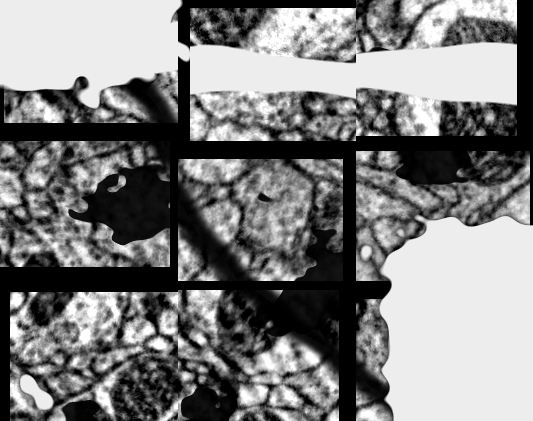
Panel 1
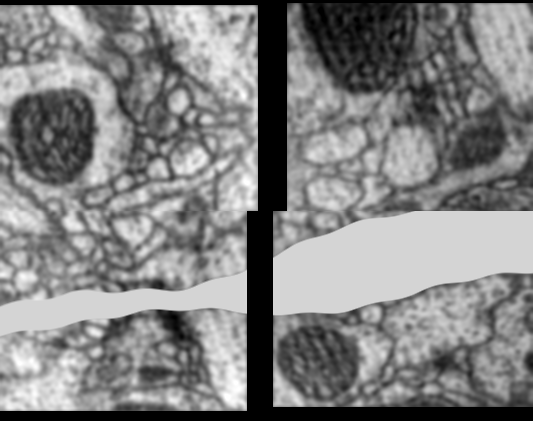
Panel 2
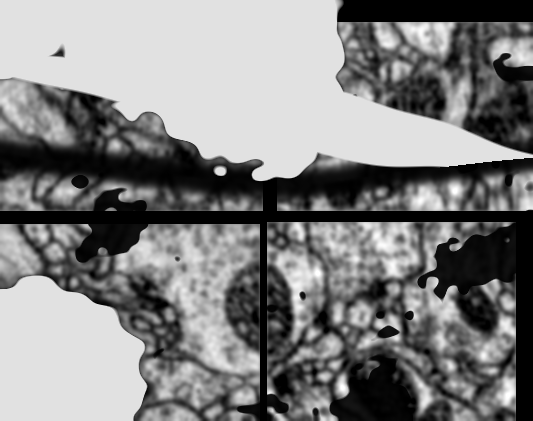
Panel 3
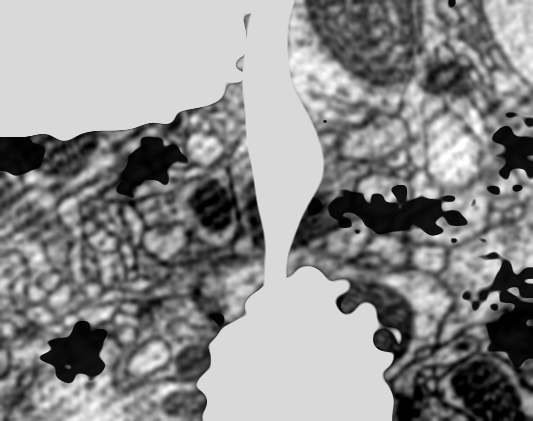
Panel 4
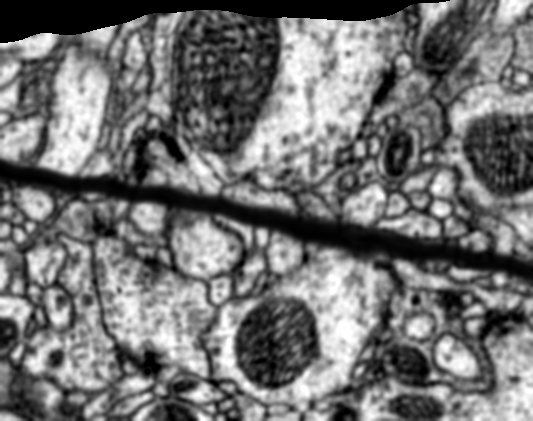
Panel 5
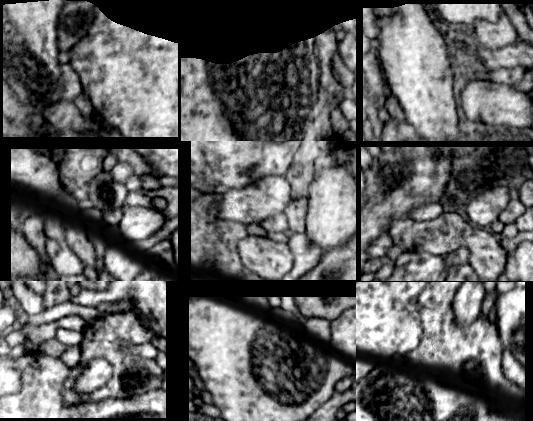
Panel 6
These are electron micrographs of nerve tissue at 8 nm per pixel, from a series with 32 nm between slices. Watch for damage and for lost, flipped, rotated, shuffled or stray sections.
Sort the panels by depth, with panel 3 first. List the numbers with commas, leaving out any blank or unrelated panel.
3, 1, 2, 6, 4, 5

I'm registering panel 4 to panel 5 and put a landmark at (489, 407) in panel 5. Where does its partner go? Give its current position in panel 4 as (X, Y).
(117, 409)

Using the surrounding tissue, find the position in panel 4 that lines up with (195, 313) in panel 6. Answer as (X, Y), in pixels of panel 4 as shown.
(237, 278)

